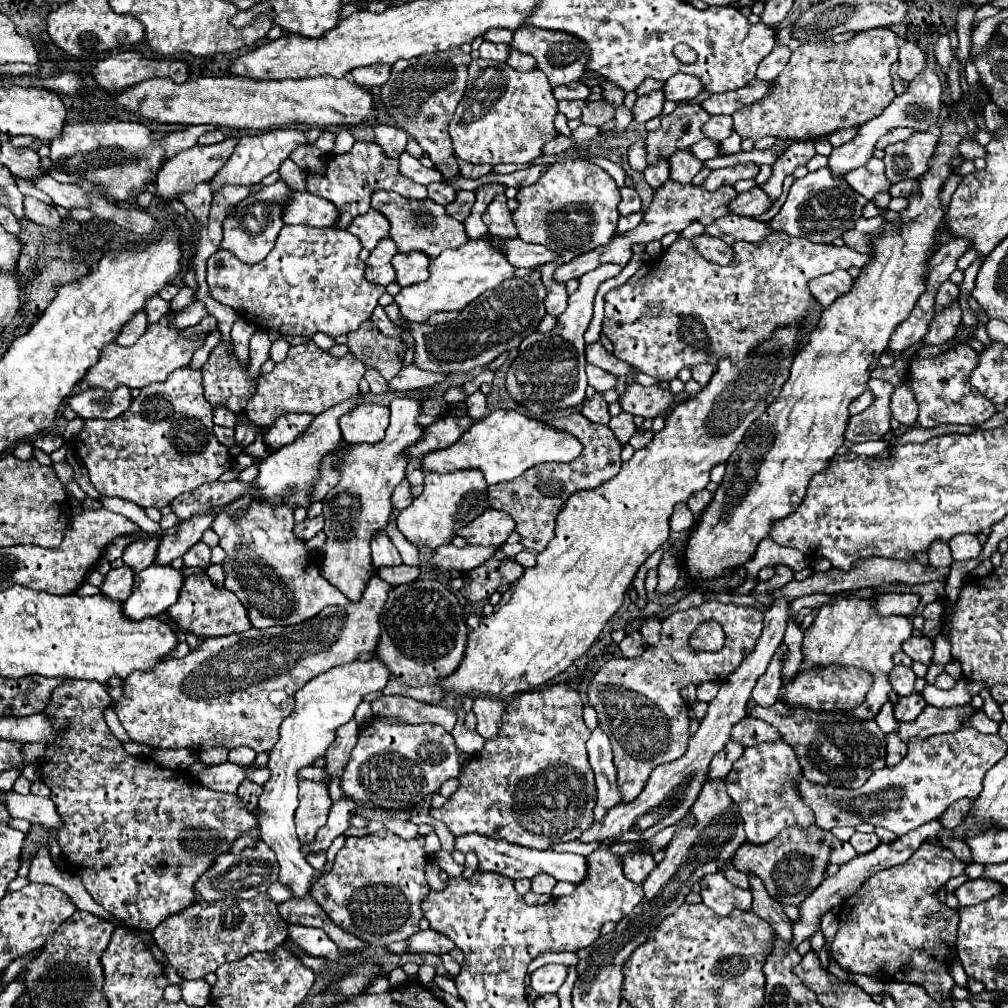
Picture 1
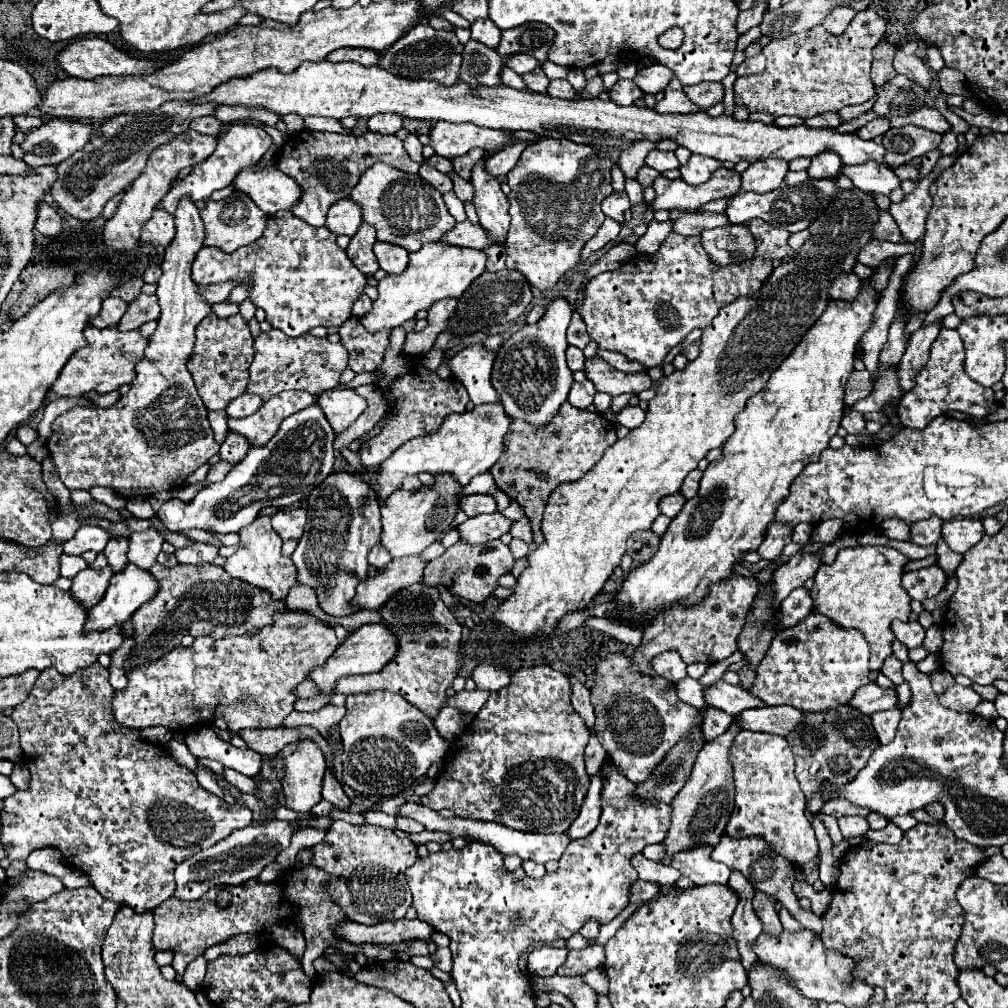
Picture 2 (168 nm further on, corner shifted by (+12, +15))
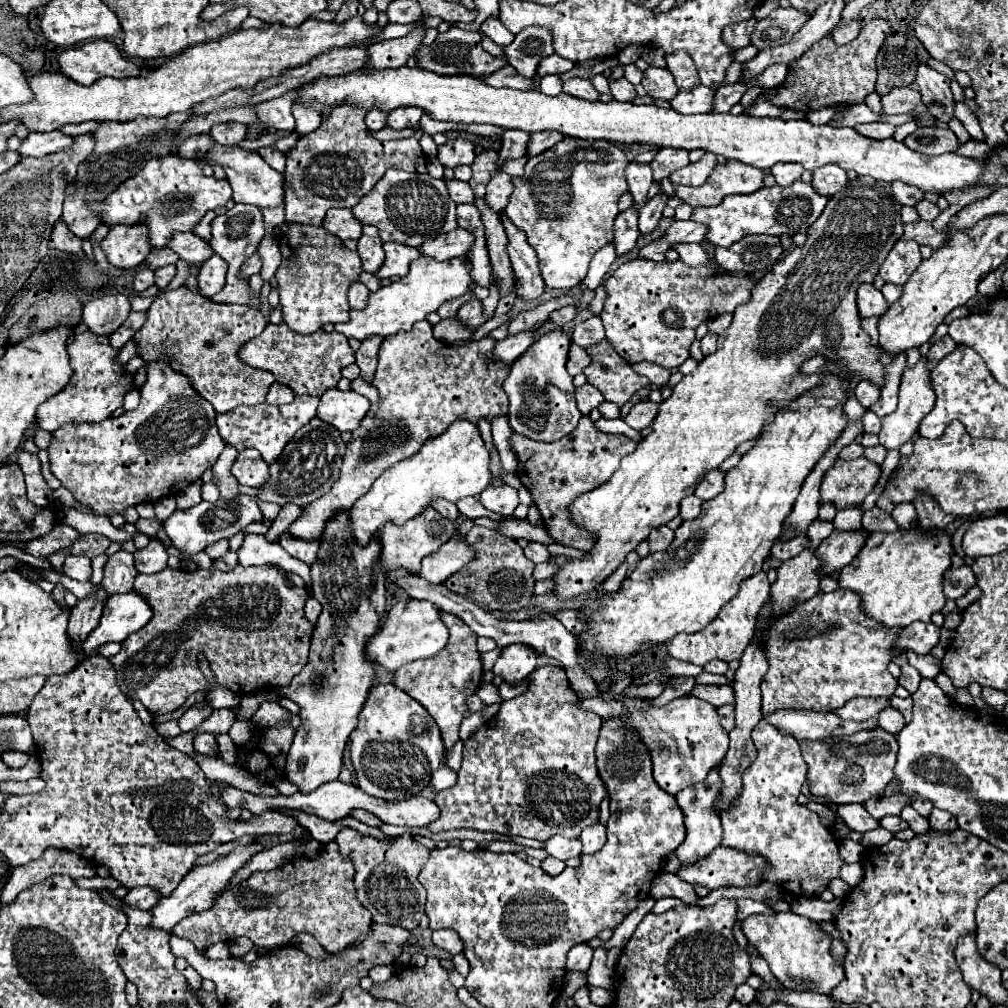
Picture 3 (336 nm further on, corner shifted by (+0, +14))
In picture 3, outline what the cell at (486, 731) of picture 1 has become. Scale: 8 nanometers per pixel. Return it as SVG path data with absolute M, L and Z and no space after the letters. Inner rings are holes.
M508 645L498 661L492 667L496 677L502 677L506 683L516 685L536 669L536 655L526 645Z

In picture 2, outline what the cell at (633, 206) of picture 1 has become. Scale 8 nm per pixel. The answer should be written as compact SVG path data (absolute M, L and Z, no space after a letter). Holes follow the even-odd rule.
M626 192L610 194L610 196L602 202L602 212L604 212L604 216L616 220L618 224L624 224L624 212L626 212L628 208L630 208L630 202L628 202Z

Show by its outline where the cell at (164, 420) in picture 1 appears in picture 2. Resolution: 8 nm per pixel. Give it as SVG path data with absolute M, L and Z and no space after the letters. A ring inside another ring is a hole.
M182 200L182 204L178 204L174 220L176 220L176 236L172 244L166 248L166 256L162 260L164 274L160 276L156 290L162 314L158 318L156 332L148 340L142 364L134 368L136 378L132 380L128 394L124 394L114 408L106 410L90 406L74 406L72 410L60 414L52 424L52 436L46 440L46 446L54 460L60 480L68 490L90 490L92 486L106 486L124 498L132 496L150 498L158 492L174 490L176 486L184 484L190 472L198 470L214 454L218 454L220 446L214 442L214 434L208 424L208 410L194 388L190 372L186 370L186 362L196 344L194 338L196 326L212 310L210 304L198 292L194 280L190 278L192 262L204 242L204 226L200 212L192 200Z

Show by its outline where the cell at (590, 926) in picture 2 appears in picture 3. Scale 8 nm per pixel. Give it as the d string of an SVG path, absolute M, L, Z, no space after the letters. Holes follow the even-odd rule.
M596 947L592 965L588 969L588 985L612 989L612 973L606 969L604 961L606 961L606 947Z

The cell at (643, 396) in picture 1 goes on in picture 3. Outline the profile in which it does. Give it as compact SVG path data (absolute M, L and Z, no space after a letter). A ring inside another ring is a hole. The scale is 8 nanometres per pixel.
M608 341L586 349L592 357L592 363L584 369L588 383L598 387L606 401L614 401L620 407L644 387L650 387L650 381L642 375L636 375L630 369L630 363L624 361Z

